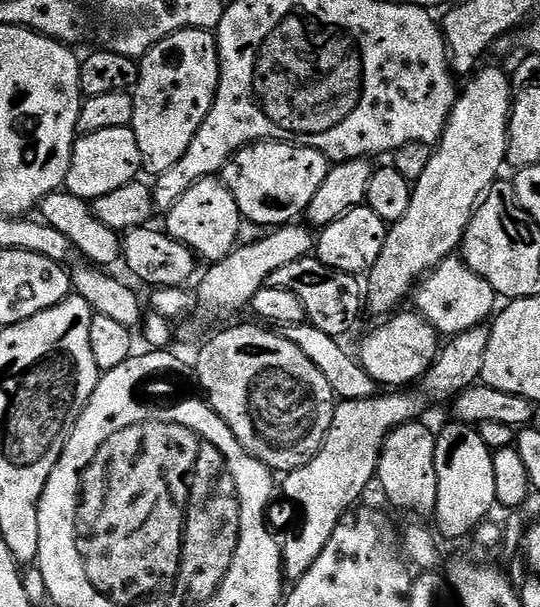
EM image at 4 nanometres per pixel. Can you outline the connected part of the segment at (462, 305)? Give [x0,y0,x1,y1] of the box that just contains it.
[413,256,497,336]

